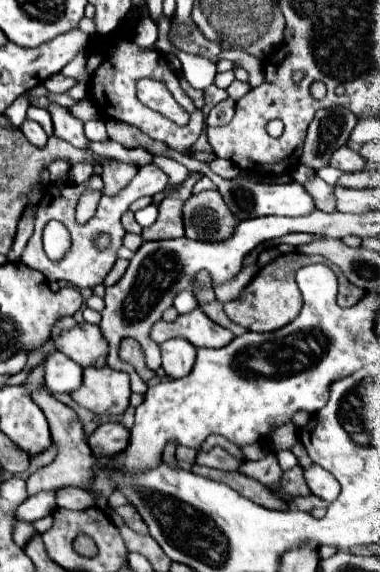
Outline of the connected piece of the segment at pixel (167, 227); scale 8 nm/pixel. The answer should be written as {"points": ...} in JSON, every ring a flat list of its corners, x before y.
{"points":[[191,173,179,191,175,191,173,195,165,197,159,203,159,217,151,227,143,229,143,239,145,241,161,241,161,239,177,239,185,235,183,229,183,219,181,219,181,207,185,205,185,201,191,197,191,189,195,185,195,181,201,179,201,175]]}

